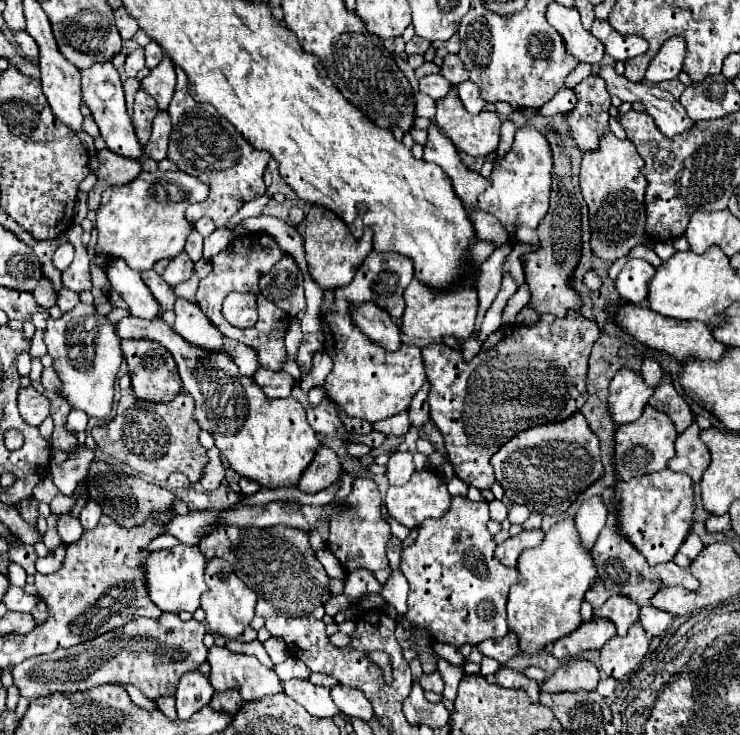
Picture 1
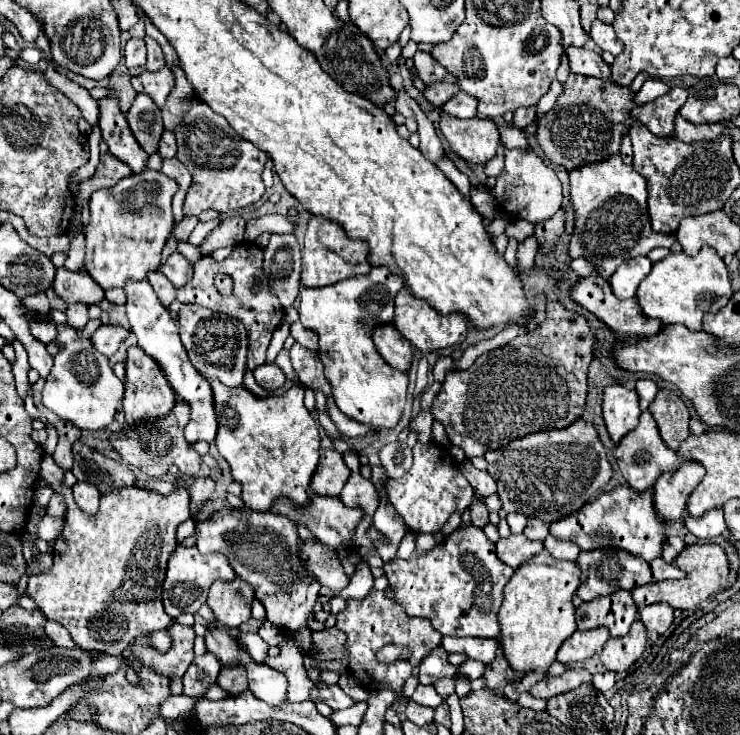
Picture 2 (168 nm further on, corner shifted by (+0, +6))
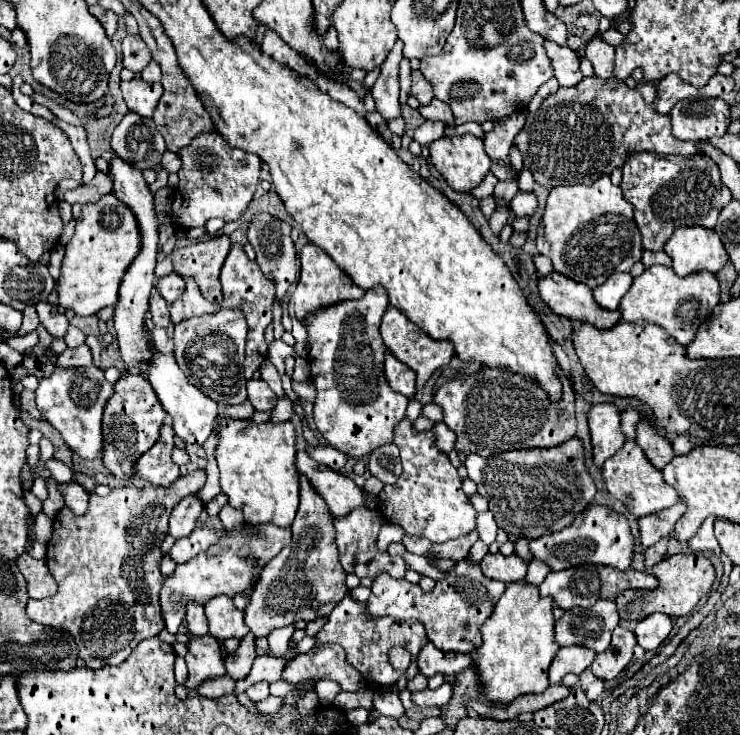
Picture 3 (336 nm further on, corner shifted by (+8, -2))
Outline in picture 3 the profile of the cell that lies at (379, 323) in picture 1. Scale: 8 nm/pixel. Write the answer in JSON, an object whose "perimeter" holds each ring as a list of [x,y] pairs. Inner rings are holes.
{"perimeter":[[[389,352],[385,354],[385,378],[395,392],[401,392],[407,398],[417,392],[415,372],[411,372],[411,368],[407,368],[405,364],[399,364],[399,360],[395,360],[395,356],[391,356]]]}

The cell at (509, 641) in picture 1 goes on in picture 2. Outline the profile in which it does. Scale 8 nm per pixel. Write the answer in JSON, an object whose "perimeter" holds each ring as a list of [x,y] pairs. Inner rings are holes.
{"perimeter":[[[443,638],[441,646],[451,654],[451,652],[465,652],[469,658],[473,660],[481,660],[485,664],[493,662],[495,652],[499,648],[499,640],[497,638]]]}

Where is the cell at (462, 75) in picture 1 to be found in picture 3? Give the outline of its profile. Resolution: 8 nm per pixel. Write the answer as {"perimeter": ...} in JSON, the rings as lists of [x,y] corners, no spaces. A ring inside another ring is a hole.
{"perimeter":[[[413,72],[413,86],[411,86],[411,94],[419,100],[419,104],[429,104],[433,100],[431,96],[431,84],[427,84],[427,80],[423,80],[421,72]]]}

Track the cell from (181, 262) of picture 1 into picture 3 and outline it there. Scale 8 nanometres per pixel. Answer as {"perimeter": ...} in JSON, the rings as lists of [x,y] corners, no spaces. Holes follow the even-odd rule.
{"perimeter":[[[171,272],[169,276],[157,280],[157,292],[163,296],[165,302],[175,302],[185,290],[185,280],[181,276],[175,276],[175,272]]]}

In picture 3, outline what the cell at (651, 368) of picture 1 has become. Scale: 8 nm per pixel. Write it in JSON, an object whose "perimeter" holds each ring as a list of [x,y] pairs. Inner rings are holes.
{"perimeter":[[[625,410],[621,414],[621,432],[625,434],[627,440],[633,440],[635,438],[635,426],[637,426],[639,420],[641,418],[639,418],[639,414],[635,410]]]}

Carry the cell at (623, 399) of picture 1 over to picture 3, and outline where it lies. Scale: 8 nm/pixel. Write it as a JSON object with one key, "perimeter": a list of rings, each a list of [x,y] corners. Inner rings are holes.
{"perimeter":[[[595,404],[591,406],[587,420],[593,446],[593,464],[601,468],[603,462],[625,444],[623,434],[619,432],[621,414],[613,404]]]}

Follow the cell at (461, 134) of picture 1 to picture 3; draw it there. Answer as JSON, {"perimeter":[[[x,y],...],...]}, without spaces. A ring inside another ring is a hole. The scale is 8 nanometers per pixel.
{"perimeter":[[[473,134],[439,138],[429,146],[429,152],[429,164],[435,166],[457,192],[471,192],[491,168],[491,160],[483,150],[483,140]]]}

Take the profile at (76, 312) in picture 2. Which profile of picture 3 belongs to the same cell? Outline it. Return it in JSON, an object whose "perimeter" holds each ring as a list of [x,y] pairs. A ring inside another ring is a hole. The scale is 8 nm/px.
{"perimeter":[[[69,326],[69,332],[67,332],[67,336],[65,336],[65,344],[67,344],[69,348],[77,348],[77,346],[81,346],[83,342],[85,342],[85,334],[83,334],[79,328]]]}

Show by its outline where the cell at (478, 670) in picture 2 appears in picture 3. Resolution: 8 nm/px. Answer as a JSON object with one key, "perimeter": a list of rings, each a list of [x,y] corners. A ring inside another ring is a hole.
{"perimeter":[[[447,680],[447,682],[445,682],[443,686],[439,686],[437,690],[425,688],[425,690],[421,690],[421,692],[411,694],[411,700],[413,700],[413,704],[419,706],[419,708],[441,708],[441,706],[445,706],[445,704],[449,702],[451,694],[453,694],[453,684]]]}

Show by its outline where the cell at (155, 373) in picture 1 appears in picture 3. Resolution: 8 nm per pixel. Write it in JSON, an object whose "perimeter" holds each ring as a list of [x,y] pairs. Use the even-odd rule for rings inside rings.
{"perimeter":[[[127,374],[115,382],[115,394],[109,398],[103,414],[103,466],[117,478],[135,476],[135,464],[159,440],[159,428],[165,412],[155,396],[155,390],[141,374]]]}

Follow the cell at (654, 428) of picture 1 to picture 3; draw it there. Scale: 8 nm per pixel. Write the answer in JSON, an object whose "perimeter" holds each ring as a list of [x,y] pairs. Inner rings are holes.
{"perimeter":[[[627,440],[625,446],[605,462],[603,480],[605,480],[607,492],[613,498],[621,500],[635,518],[657,514],[679,502],[677,492],[663,480],[661,470],[651,468],[651,464],[647,464],[647,456],[639,452],[639,446],[635,444],[635,440]]]}

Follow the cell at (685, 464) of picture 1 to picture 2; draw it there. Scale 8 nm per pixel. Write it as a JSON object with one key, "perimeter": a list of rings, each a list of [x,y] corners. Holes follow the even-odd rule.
{"perimeter":[[[683,458],[675,472],[663,472],[655,482],[655,508],[665,520],[679,520],[687,498],[703,480],[705,468],[701,462]]]}

